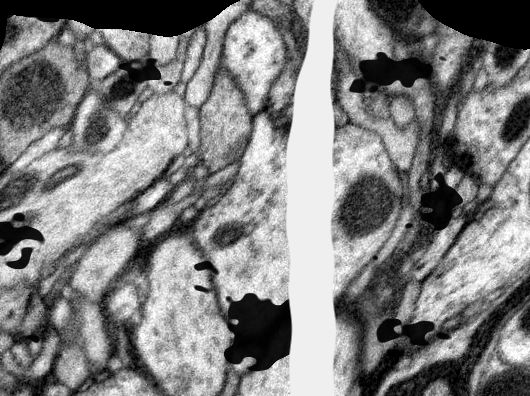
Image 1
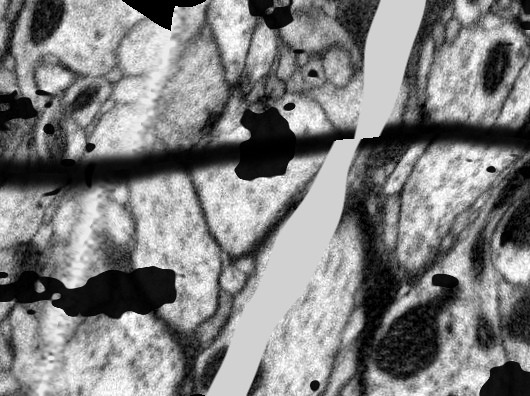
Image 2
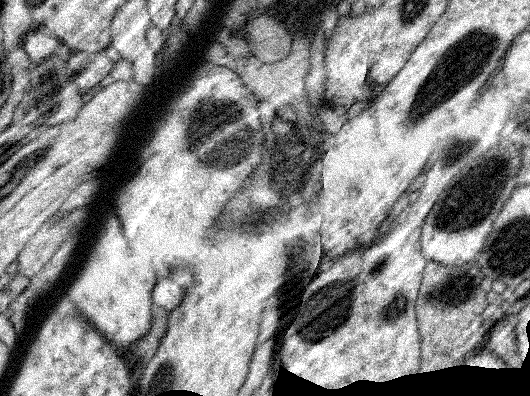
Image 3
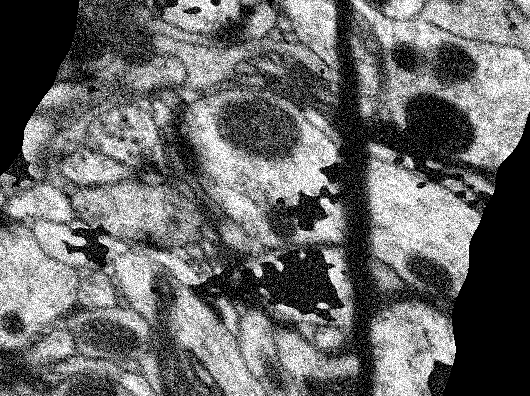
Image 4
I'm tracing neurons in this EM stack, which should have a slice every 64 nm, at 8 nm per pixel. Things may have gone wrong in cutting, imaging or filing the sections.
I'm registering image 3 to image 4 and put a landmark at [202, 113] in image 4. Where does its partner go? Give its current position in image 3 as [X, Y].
[225, 80]

